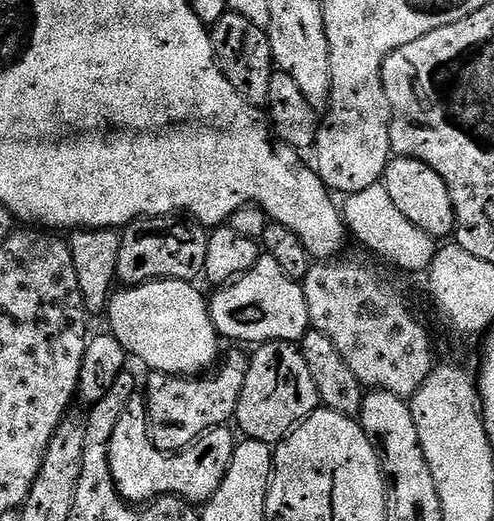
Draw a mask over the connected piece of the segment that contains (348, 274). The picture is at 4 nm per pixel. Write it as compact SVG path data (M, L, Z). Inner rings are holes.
M318 261L300 281L304 289L304 301L308 301L310 326L329 337L336 345L340 357L348 361L348 369L356 373L363 388L370 391L387 391L404 400L411 400L434 372L434 343L426 327L410 312L402 291L386 275L377 275L362 263L338 263L342 261Z

